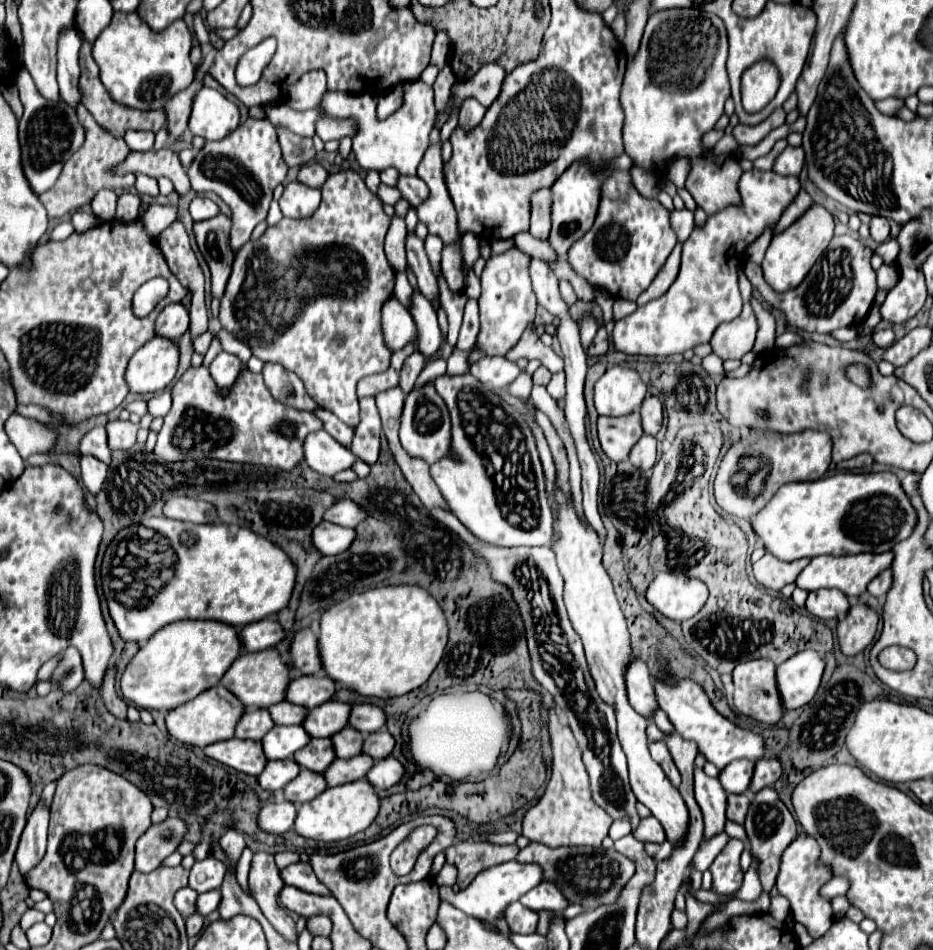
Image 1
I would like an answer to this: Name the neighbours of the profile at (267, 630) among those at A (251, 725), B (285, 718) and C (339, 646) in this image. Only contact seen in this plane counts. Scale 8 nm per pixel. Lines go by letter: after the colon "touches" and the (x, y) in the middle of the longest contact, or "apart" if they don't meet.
A: apart
B: apart
C: apart

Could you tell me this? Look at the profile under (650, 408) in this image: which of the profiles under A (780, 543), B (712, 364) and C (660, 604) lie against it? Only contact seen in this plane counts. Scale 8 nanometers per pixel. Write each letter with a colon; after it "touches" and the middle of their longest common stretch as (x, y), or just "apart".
A: apart
B: apart
C: apart

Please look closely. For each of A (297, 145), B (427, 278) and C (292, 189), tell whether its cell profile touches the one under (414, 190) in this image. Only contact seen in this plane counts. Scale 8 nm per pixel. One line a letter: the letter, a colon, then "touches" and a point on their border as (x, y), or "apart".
A: apart
B: apart
C: apart

